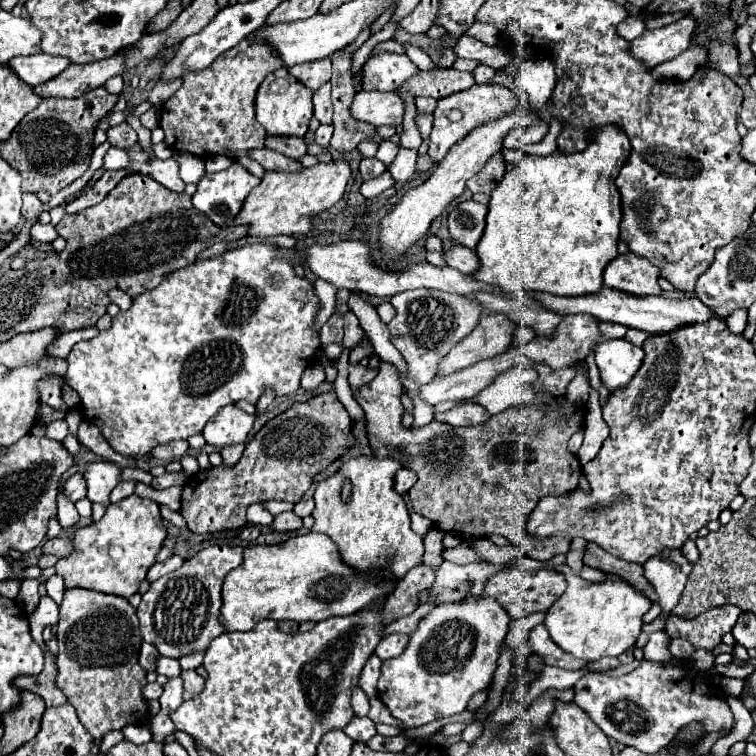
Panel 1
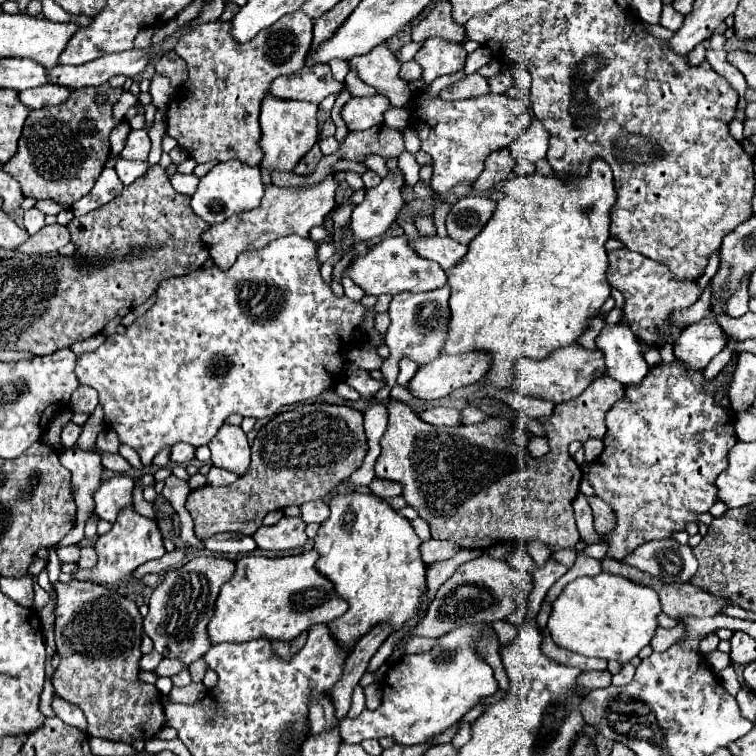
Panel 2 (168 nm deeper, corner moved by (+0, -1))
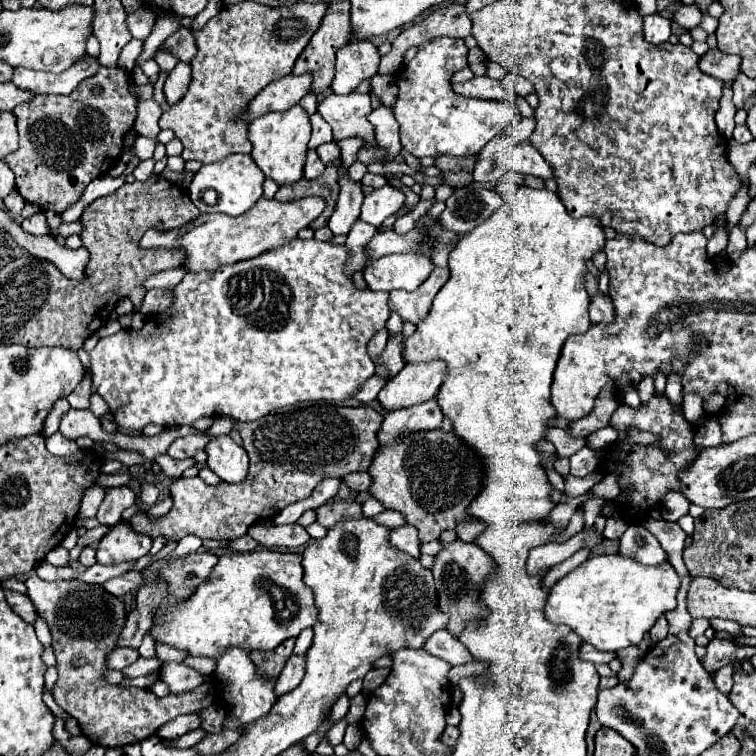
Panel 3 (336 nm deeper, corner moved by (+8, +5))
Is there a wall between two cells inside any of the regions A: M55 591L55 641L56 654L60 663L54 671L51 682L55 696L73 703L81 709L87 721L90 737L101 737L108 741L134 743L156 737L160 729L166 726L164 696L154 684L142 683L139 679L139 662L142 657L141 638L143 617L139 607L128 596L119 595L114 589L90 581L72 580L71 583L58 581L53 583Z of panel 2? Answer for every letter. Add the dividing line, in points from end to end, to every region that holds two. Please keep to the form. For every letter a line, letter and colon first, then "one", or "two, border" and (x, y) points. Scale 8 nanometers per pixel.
A: one

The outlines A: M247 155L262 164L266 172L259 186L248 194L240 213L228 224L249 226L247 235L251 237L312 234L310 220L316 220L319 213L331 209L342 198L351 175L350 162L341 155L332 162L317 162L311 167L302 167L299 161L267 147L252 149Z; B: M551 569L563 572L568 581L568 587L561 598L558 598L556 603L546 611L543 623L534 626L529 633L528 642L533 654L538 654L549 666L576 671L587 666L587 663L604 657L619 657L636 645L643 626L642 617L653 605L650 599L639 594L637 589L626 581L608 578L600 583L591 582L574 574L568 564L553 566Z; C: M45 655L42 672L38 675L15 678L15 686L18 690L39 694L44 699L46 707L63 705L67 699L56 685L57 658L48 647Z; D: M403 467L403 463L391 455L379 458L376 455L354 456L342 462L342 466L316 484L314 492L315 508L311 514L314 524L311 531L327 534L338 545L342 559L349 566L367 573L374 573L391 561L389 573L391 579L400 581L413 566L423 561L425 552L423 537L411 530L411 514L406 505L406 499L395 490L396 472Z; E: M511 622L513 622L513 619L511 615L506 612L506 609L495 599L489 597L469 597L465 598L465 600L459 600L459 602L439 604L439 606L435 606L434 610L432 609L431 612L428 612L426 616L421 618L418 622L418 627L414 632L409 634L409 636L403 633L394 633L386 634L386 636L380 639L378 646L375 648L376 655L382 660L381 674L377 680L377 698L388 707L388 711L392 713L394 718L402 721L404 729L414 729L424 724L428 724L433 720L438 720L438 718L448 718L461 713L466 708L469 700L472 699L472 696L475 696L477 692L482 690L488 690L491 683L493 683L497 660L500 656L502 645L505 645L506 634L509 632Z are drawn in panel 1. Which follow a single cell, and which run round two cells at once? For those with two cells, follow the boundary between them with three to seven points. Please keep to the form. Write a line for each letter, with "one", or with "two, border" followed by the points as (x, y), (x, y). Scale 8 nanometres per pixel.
A: two, border (302, 168), (294, 171), (279, 169), (268, 169), (266, 171)
B: two, border (543, 622), (551, 639), (563, 651), (581, 658), (586, 663)
C: one
D: one
E: two, border (409, 636), (403, 650), (398, 655), (387, 657), (382, 661)

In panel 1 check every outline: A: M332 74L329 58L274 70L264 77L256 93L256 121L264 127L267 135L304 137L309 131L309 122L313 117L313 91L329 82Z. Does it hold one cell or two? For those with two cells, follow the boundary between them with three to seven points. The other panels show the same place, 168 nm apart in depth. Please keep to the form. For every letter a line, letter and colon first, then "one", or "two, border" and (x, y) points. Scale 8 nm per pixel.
A: two, border (287, 68), (289, 73), (312, 91)

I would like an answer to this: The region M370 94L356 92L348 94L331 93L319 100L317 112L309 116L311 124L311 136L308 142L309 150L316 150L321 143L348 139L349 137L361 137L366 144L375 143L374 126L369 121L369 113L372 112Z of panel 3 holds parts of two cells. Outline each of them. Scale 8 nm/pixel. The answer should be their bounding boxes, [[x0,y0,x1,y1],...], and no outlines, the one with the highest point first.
[[317,92,375,144],[308,112,333,150]]

